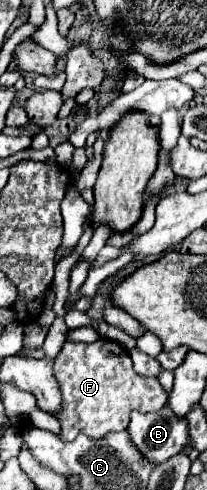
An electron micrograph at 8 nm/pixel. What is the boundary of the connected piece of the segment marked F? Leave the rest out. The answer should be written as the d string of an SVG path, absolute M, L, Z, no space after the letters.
M105 337L95 343L67 341L53 361L53 375L63 397L61 409L55 415L61 423L61 441L73 441L77 433L97 439L109 431L123 431L129 425L131 411L157 411L169 397L157 379L141 377L133 371L129 351L123 345Z

